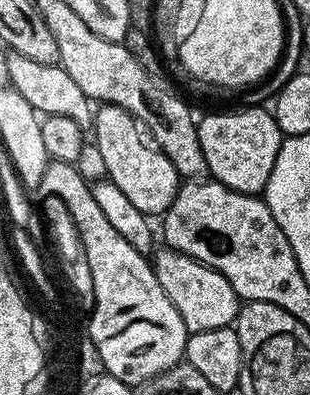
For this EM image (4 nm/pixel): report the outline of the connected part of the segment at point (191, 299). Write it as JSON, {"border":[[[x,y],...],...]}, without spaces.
{"border":[[[168,248],[159,250],[151,258],[153,271],[163,292],[167,292],[167,300],[175,304],[185,329],[190,334],[211,332],[211,328],[223,328],[236,323],[239,299],[237,293],[231,288],[231,284],[227,284],[222,274],[177,250]]]}

